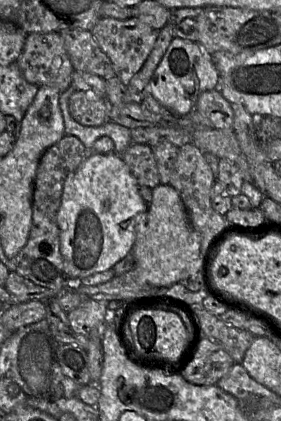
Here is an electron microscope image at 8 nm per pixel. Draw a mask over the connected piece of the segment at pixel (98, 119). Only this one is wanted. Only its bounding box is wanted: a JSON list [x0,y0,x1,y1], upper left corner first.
[69,91,112,127]

